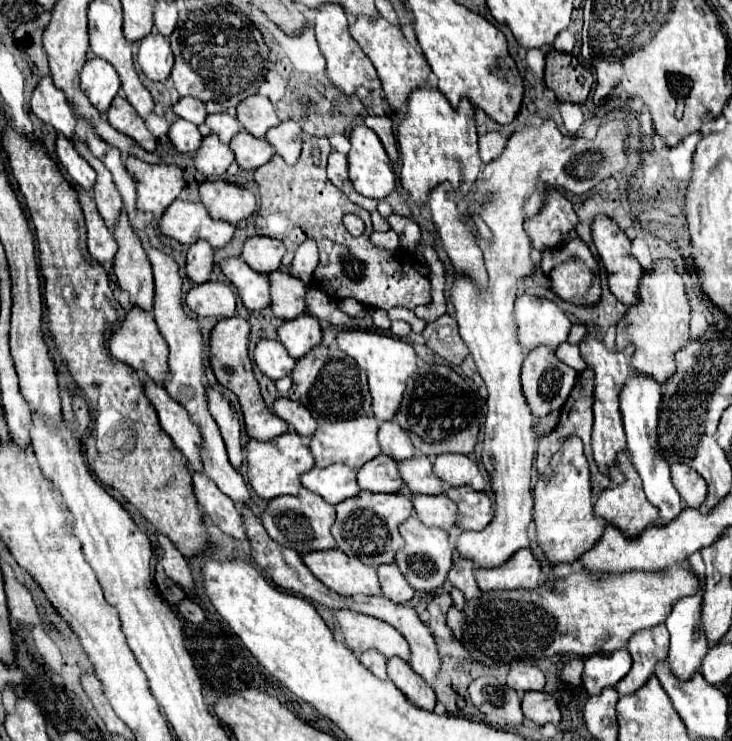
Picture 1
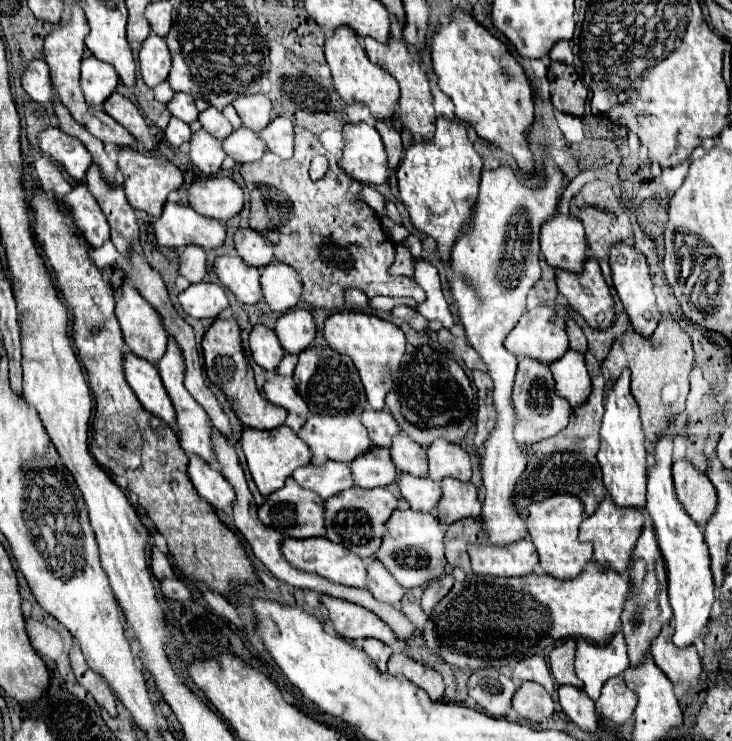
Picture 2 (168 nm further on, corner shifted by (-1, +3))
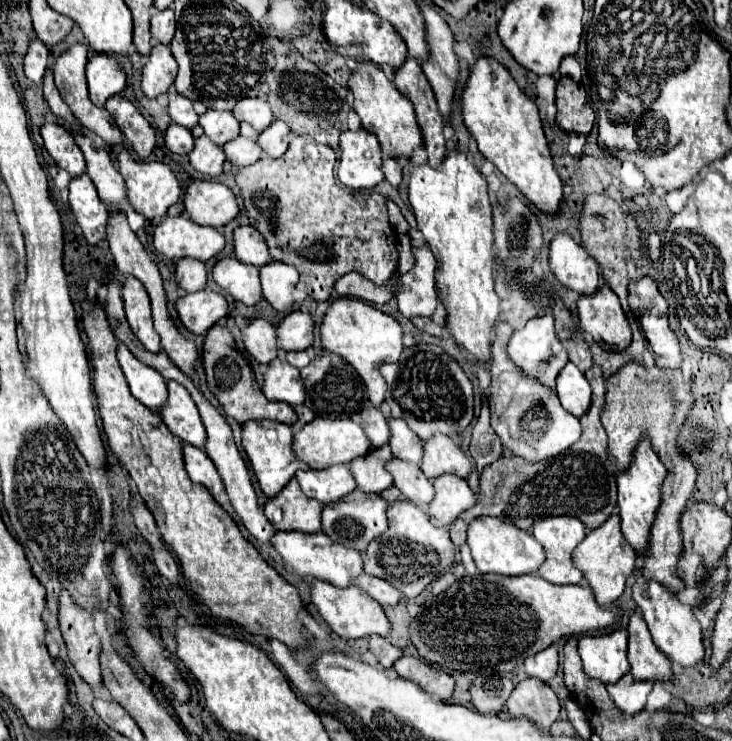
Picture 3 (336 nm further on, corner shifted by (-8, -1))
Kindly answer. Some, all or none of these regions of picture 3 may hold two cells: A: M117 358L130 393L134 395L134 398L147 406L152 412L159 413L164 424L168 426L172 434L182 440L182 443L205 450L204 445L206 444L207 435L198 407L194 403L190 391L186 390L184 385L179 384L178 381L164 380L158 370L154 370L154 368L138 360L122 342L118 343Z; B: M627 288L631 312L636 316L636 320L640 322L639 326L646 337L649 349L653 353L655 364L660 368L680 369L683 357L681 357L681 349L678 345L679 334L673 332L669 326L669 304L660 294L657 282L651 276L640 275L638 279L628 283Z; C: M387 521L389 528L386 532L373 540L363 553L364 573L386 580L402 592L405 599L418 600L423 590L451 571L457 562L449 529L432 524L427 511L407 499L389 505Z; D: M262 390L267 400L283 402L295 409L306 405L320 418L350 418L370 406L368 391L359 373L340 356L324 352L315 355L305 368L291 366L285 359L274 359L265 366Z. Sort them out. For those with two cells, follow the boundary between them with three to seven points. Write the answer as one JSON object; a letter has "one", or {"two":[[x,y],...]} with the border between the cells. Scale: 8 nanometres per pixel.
{"A":{"two":[[167,381],[167,400],[159,408],[159,413]]},"B":"one","C":"one","D":{"two":[[300,369],[299,373],[305,391],[304,404]]}}

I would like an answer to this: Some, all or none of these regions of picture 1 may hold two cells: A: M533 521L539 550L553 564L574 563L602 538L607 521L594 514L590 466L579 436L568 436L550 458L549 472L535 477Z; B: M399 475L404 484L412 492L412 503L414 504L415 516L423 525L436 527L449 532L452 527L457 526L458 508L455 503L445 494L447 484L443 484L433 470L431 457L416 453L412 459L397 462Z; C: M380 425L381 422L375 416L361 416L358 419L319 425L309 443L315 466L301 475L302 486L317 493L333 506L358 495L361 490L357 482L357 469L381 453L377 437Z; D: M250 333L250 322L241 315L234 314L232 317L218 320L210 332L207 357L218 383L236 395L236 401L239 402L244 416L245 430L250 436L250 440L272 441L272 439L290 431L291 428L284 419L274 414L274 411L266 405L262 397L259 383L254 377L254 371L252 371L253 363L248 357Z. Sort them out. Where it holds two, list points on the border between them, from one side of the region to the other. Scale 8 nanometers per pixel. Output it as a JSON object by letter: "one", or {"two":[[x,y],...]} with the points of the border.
{"A":"one","B":{"two":[[444,494],[414,493],[412,495]]},"C":{"two":[[314,466],[322,467],[334,462],[341,462],[356,470]]},"D":"one"}

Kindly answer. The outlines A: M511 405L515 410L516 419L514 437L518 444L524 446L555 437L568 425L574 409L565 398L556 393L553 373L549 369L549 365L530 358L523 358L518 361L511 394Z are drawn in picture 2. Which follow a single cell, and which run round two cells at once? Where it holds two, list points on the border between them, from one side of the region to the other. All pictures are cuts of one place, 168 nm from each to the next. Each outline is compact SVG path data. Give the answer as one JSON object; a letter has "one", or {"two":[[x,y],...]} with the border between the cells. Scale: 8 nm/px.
{"A":"one"}

